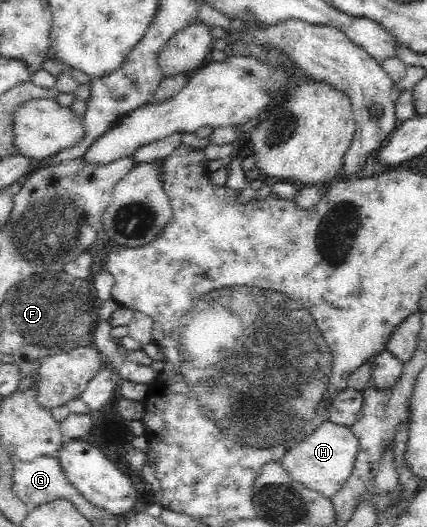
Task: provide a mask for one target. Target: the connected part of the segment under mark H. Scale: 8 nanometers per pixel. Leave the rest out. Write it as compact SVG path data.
M325 421L301 442L289 447L280 463L293 480L331 499L338 490L341 490L353 472L357 453L358 438L355 433L349 427Z

